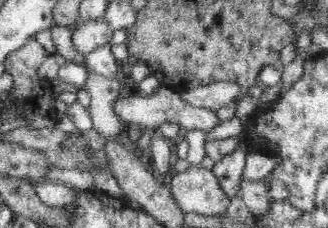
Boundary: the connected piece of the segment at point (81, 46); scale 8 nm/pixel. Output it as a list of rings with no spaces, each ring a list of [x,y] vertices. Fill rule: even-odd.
[[[105,20],[97,23],[81,21],[71,37],[71,42],[73,42],[75,50],[85,55],[95,51],[97,47],[111,46],[111,37],[113,37],[113,30]]]

